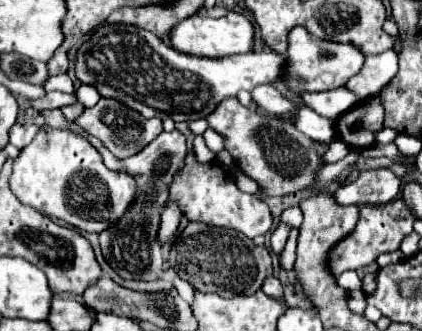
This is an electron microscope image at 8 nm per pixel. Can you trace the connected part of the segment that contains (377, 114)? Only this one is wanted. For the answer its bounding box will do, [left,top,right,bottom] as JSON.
[336,92,384,148]

